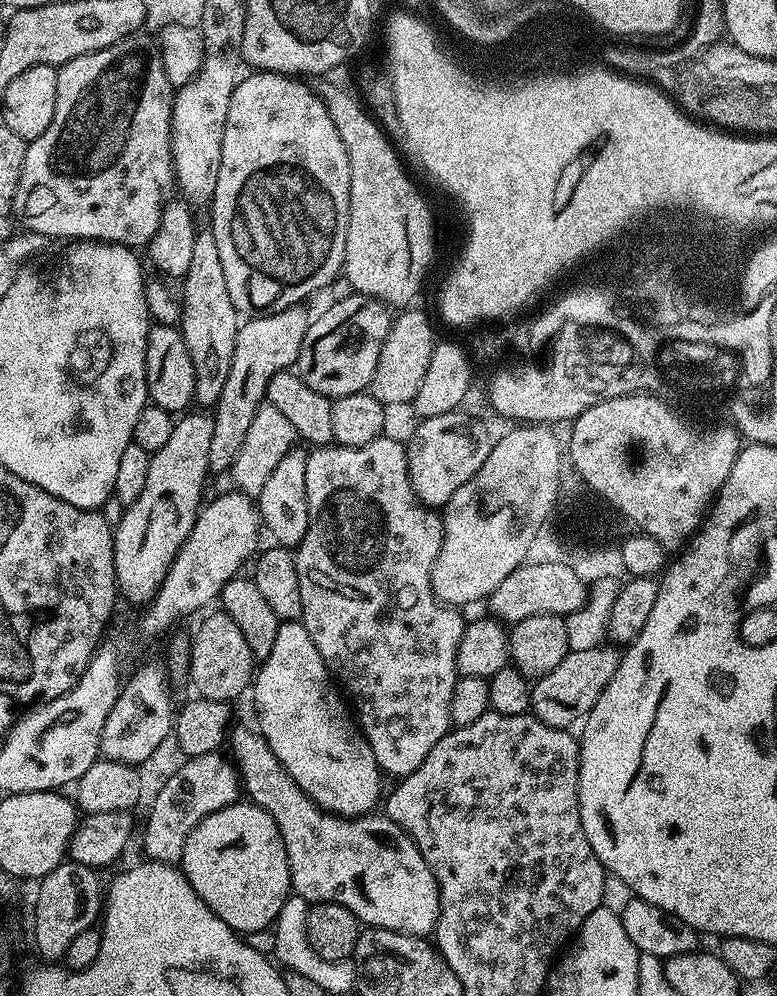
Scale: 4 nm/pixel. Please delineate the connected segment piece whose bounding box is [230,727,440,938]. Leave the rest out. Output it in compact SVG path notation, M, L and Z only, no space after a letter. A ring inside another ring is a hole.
M233 727L230 732L230 759L236 765L242 792L251 803L266 810L282 834L286 858L290 866L292 892L313 904L338 902L346 906L368 928L385 928L407 936L428 938L435 933L440 913L440 891L426 858L418 846L400 827L383 814L369 814L355 818L333 816L324 811L286 774L282 762L274 758L274 750L265 742L259 731Z

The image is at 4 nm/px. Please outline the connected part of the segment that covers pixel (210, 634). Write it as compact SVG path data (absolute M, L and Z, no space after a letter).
M209 611L204 621L196 628L196 633L191 633L192 657L190 658L190 684L196 687L195 695L205 700L222 700L232 702L235 696L240 696L249 691L250 685L254 679L254 661L250 654L250 646L246 646L246 638L242 638L242 630L234 626L234 618L230 618L224 611Z

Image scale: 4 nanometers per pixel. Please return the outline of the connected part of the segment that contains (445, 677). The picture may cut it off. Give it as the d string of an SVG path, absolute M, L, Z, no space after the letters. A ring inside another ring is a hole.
M385 434L379 436L374 442L370 442L366 446L358 446L357 448L341 448L339 446L320 446L315 450L308 452L308 461L306 462L306 502L308 503L308 525L306 526L306 534L302 538L302 542L295 549L296 569L298 570L298 586L302 586L302 614L300 620L303 623L306 634L310 634L310 642L314 642L314 646L318 646L318 654L322 658L324 665L328 667L329 673L334 677L335 683L342 689L343 695L350 701L351 707L354 709L354 719L363 732L366 742L370 742L370 750L374 750L374 758L378 762L381 773L385 777L396 776L395 778L403 778L411 774L414 770L418 770L418 766L422 766L422 762L426 758L426 754L430 754L430 750L434 750L434 746L438 746L438 742L453 727L450 718L450 698L454 698L454 686L458 679L456 671L456 655L458 654L458 646L464 637L465 617L460 617L455 607L447 604L441 604L436 599L434 590L432 589L432 567L438 558L438 550L442 546L442 538L444 537L444 522L439 511L431 508L425 508L421 504L420 499L414 494L414 490L410 486L410 474L408 473L408 454L403 443L400 444L396 440L391 440L391 435Z

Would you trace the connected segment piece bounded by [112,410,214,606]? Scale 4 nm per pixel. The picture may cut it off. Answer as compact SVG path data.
M189 411L181 415L173 423L170 439L163 444L162 450L151 453L150 470L146 473L142 494L123 509L120 521L114 524L116 587L119 595L132 604L147 605L156 595L202 507L200 495L204 492L204 479L210 476L208 463L214 422L207 411L196 411L200 412Z

